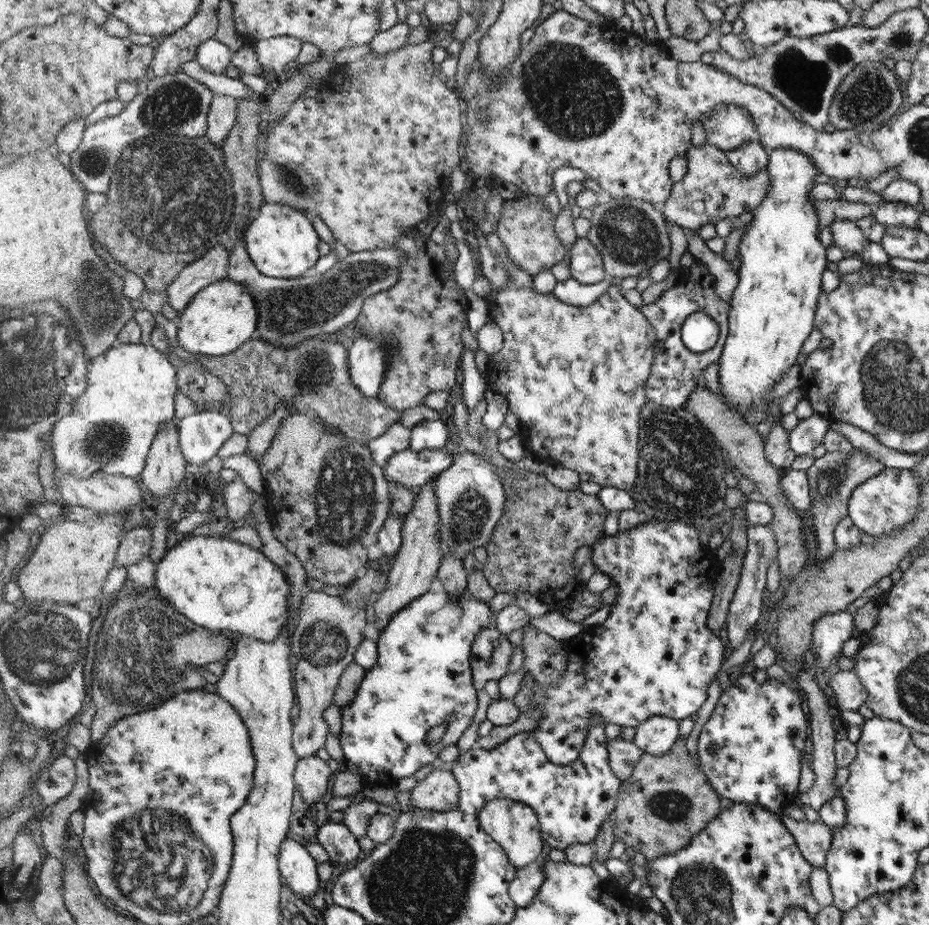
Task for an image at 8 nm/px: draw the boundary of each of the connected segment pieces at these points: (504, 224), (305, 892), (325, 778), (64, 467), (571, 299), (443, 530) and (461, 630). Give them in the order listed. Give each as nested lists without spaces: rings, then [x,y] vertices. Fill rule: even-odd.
[[[524,194],[519,199],[504,200],[495,233],[506,248],[508,259],[518,263],[532,275],[563,262],[568,250],[564,248],[564,244],[554,231],[555,218],[547,207],[544,197]]]
[[[287,838],[280,848],[279,867],[283,873],[284,882],[290,886],[294,894],[301,898],[300,904],[307,907],[314,892],[318,890],[319,863],[315,857],[306,852],[302,844]]]
[[[316,755],[299,759],[294,779],[304,802],[313,806],[320,798],[329,795],[334,775],[326,761]]]
[[[152,341],[118,344],[102,356],[90,362],[89,387],[75,403],[73,413],[57,421],[51,444],[57,464],[62,473],[74,473],[88,479],[97,473],[123,475],[136,479],[146,471],[155,445],[156,437],[163,432],[163,424],[176,419],[176,394],[179,385],[179,368],[170,362]]]
[[[572,278],[564,282],[557,282],[552,294],[560,299],[560,302],[569,303],[572,306],[585,307],[594,304],[612,285],[612,281],[604,279],[596,284],[580,284]]]
[[[471,451],[455,456],[454,464],[435,478],[435,494],[439,500],[439,534],[443,550],[464,560],[478,546],[485,548],[492,538],[494,526],[504,512],[504,492],[497,468],[486,458]]]
[[[466,589],[464,594],[460,594],[458,598],[452,598],[452,595],[445,594],[445,592],[441,594],[438,592],[435,594],[434,592],[428,592],[416,598],[412,603],[408,603],[403,609],[398,610],[396,616],[391,618],[388,626],[379,634],[377,641],[375,641],[378,651],[377,663],[366,671],[365,678],[358,685],[353,701],[341,708],[342,731],[338,736],[343,750],[343,758],[348,762],[352,762],[358,768],[358,772],[361,774],[360,777],[364,780],[365,784],[383,785],[388,782],[395,783],[402,778],[413,776],[423,766],[433,764],[432,762],[439,757],[439,752],[442,752],[446,746],[457,744],[460,736],[470,728],[468,724],[472,724],[472,718],[474,718],[476,708],[478,708],[477,688],[474,685],[474,675],[471,670],[471,646],[475,644],[476,637],[485,629],[488,629],[492,614],[494,613],[490,611],[490,604],[472,597],[468,589]],[[444,722],[448,725],[442,740],[434,745],[426,745],[424,739],[426,739],[428,732],[435,726],[438,726],[438,724],[444,724]]]

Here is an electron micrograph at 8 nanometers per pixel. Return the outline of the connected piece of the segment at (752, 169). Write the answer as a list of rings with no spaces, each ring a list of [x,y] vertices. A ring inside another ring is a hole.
[[[758,139],[728,151],[727,155],[732,166],[735,166],[745,177],[760,172],[760,169],[766,167],[769,161],[769,149]]]

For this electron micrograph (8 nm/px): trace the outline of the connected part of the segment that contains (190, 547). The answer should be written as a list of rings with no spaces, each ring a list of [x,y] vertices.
[[[181,536],[177,545],[168,550],[159,562],[157,580],[160,596],[168,598],[168,601],[174,603],[180,612],[188,615],[196,624],[210,630],[234,637],[244,635],[272,642],[286,629],[291,585],[282,570],[255,547],[225,537]]]

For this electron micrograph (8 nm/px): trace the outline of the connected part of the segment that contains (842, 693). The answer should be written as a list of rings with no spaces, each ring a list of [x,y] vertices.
[[[838,671],[829,682],[832,692],[837,696],[837,705],[843,710],[857,710],[864,705],[867,699],[867,692],[861,685],[860,679],[855,672]]]

